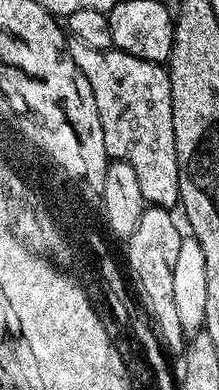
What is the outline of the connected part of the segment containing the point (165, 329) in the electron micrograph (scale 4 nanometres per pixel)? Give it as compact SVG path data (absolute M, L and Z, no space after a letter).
M162 205L145 208L142 219L138 219L138 227L134 227L134 235L130 235L130 239L126 242L126 249L128 249L128 269L132 272L130 281L132 285L136 284L136 289L140 292L138 301L143 312L150 318L163 348L168 351L170 349L180 351L185 348L186 334L182 327L182 319L178 319L178 306L174 303L172 265L178 259L182 230L176 226L172 212L171 208Z

